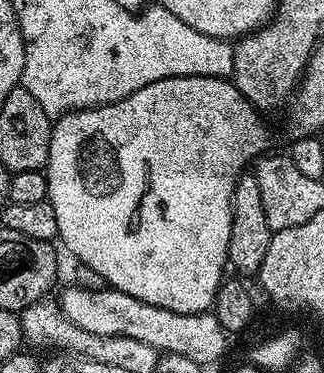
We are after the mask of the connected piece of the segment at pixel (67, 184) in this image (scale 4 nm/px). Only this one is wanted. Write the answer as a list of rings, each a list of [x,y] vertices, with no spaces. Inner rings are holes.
[[[187,72],[178,78],[157,80],[120,102],[111,102],[107,106],[88,106],[86,110],[72,110],[71,113],[64,114],[52,125],[49,160],[45,167],[47,197],[53,204],[53,212],[57,212],[58,241],[67,245],[68,252],[75,257],[73,259],[100,273],[112,290],[120,290],[145,304],[153,304],[169,312],[201,314],[210,311],[215,293],[219,290],[219,283],[225,278],[223,269],[228,269],[229,266],[227,248],[231,231],[233,188],[239,175],[268,149],[267,130],[259,118],[262,118],[260,111],[237,89],[234,81],[227,78],[208,78],[203,72]]]

